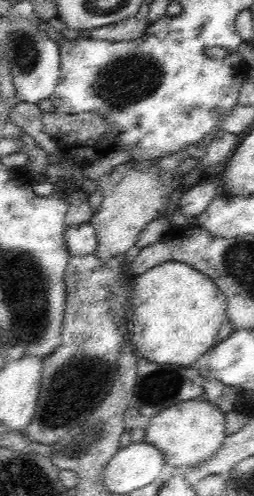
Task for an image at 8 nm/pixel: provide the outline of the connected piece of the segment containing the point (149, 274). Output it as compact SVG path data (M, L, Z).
M166 261L158 266L152 267L150 270L143 272L136 276L136 282L129 287L129 319L130 319L130 340L136 347L136 356L139 356L139 359L145 359L149 362L154 362L158 365L160 364L180 364L180 366L190 366L190 364L195 364L200 361L204 354L210 351L216 344L216 335L220 330L220 327L223 325L224 319L227 314L227 303L225 302L225 294L222 293L215 283L207 277L207 275L202 274L199 270L192 268L184 262L176 261Z

